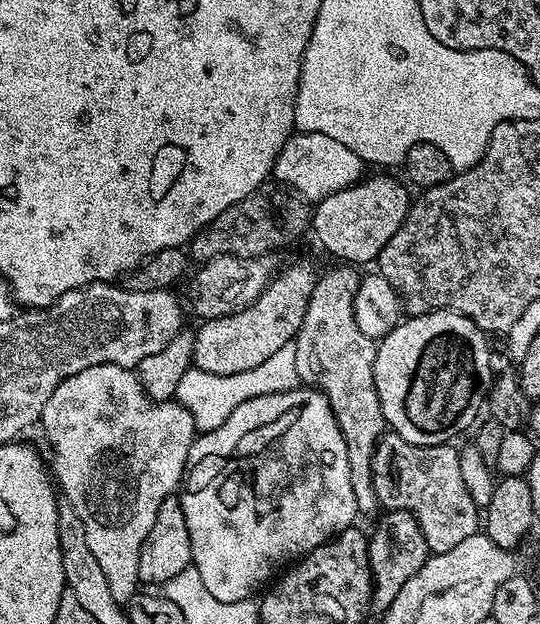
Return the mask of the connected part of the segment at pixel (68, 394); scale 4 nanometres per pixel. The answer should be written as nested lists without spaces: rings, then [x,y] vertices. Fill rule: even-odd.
[[[104,364],[103,366],[91,366],[87,370],[79,370],[79,374],[71,374],[66,380],[59,382],[59,386],[55,386],[55,394],[51,394],[51,398],[47,398],[47,406],[43,406],[39,428],[45,431],[45,436],[49,439],[49,448],[53,451],[51,472],[55,477],[56,487],[59,489],[60,495],[75,510],[79,520],[83,522],[84,533],[87,534],[88,549],[91,550],[92,554],[95,554],[95,559],[100,565],[100,569],[103,570],[104,577],[107,578],[107,587],[111,590],[111,598],[119,605],[128,605],[129,599],[137,595],[141,584],[139,554],[143,550],[143,542],[147,540],[147,534],[150,533],[155,524],[159,506],[180,487],[184,479],[187,454],[190,453],[190,446],[197,437],[191,412],[175,400],[156,401],[150,398],[143,390],[134,369]]]

